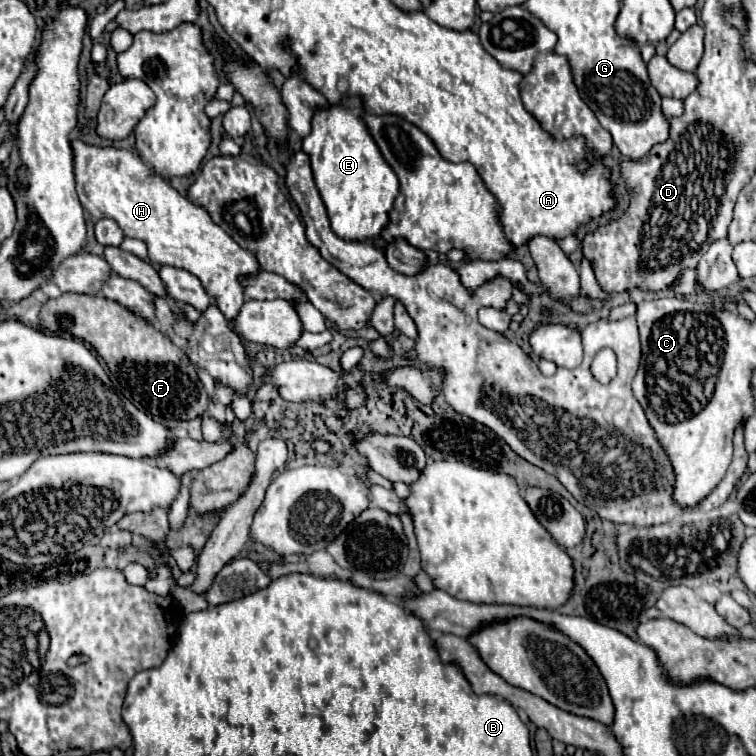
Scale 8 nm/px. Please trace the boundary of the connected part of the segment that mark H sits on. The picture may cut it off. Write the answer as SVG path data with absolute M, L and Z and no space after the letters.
M72 140L72 150L78 198L92 218L112 218L120 224L126 236L146 242L154 264L168 264L194 274L202 282L206 294L214 298L226 320L232 322L244 306L244 294L242 286L238 286L238 278L246 278L246 274L262 270L254 252L240 248L202 206L178 194L178 190L146 166L140 156L120 148L88 146L80 140Z

